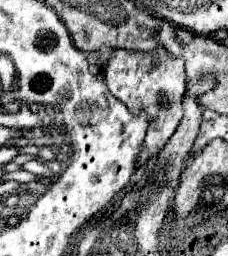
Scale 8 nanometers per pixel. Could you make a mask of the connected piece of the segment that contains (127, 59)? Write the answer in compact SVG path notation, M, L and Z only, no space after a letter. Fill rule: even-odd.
M162 46L156 48L160 62L152 66L154 52L132 52L132 50L114 50L114 56L106 68L106 86L110 92L128 106L132 114L146 112L148 114L148 132L144 144L140 148L140 156L136 158L136 166L144 166L150 158L158 156L164 144L172 138L182 118L182 98L186 94L186 72L184 62L180 58L172 58Z

